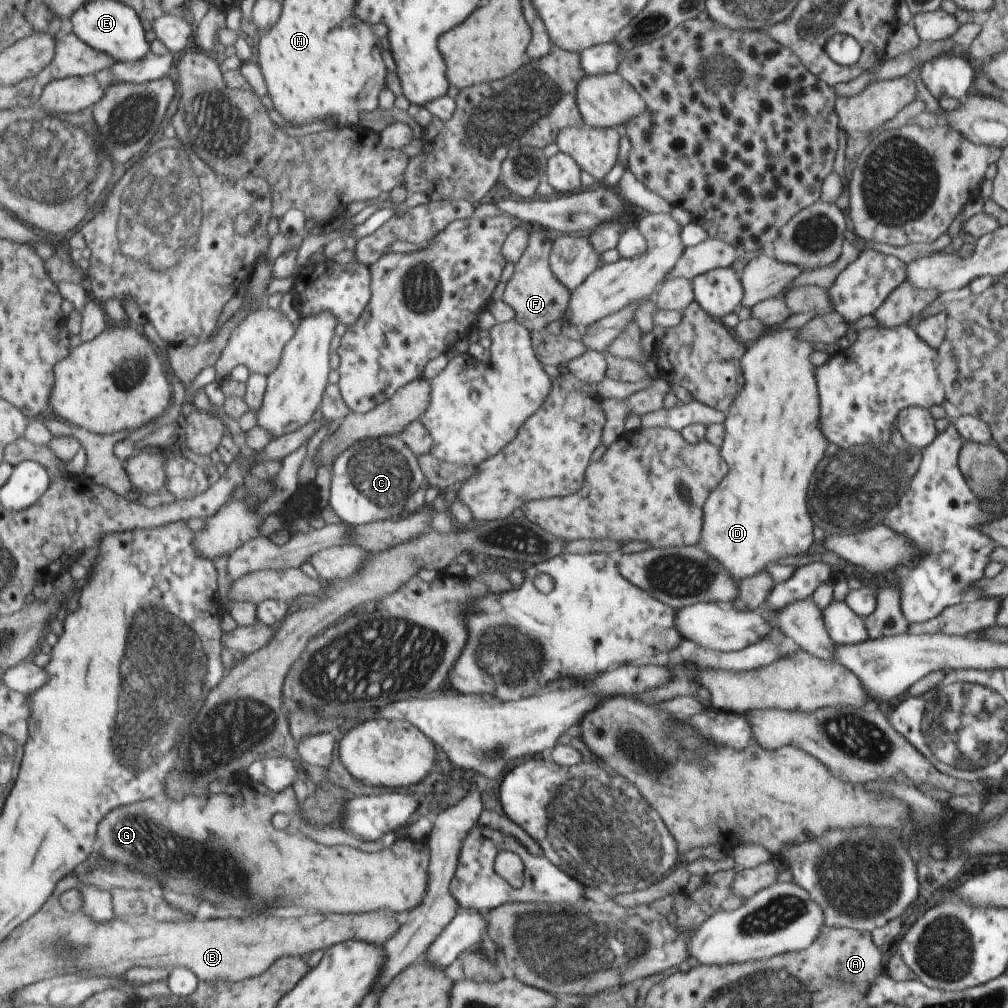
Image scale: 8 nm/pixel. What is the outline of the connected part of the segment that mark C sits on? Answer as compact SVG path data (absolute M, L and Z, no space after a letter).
M400 435L366 438L359 440L336 460L333 466L330 505L349 526L365 525L382 519L402 518L402 514L406 514L406 502L410 502L410 498L418 494L418 490L430 486L420 468L419 454L414 454Z

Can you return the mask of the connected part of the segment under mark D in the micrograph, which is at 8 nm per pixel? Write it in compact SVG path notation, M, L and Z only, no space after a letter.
M769 328L750 344L750 354L746 354L746 362L742 362L742 366L746 366L747 390L741 390L742 398L734 402L734 410L730 408L723 422L725 437L720 451L726 454L725 461L730 462L730 478L726 478L718 490L714 489L714 498L710 498L710 506L706 506L706 534L701 534L701 537L704 540L703 549L714 554L714 558L729 570L736 583L766 571L770 562L785 556L802 555L814 542L814 514L808 514L810 486L818 482L818 470L822 470L822 462L826 462L824 454L828 440L818 428L820 400L814 364L810 362L814 346L810 341L801 341L797 337L798 330Z

